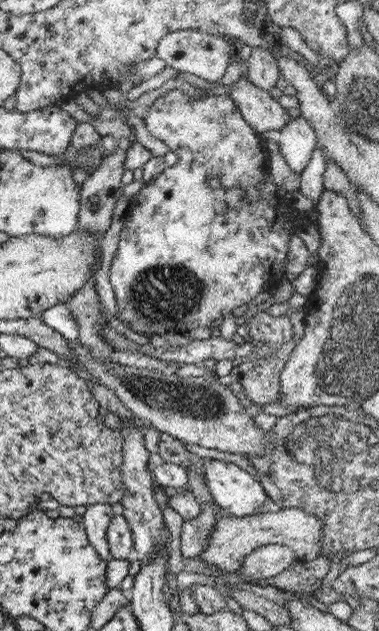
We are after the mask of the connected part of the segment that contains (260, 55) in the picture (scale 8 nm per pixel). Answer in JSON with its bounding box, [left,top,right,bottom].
[243,46,279,91]

